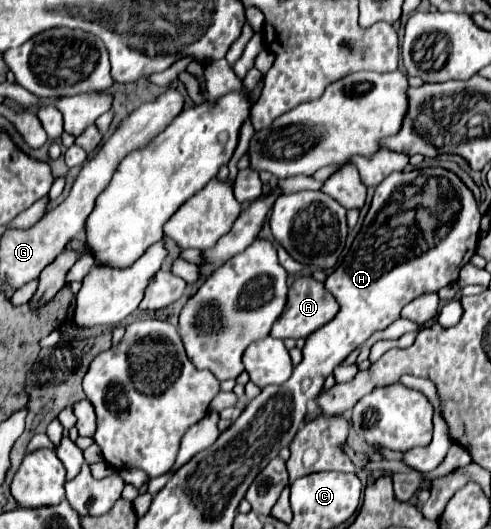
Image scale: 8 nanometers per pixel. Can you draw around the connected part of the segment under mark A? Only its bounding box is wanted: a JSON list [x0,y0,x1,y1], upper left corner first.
[272,277,338,339]

